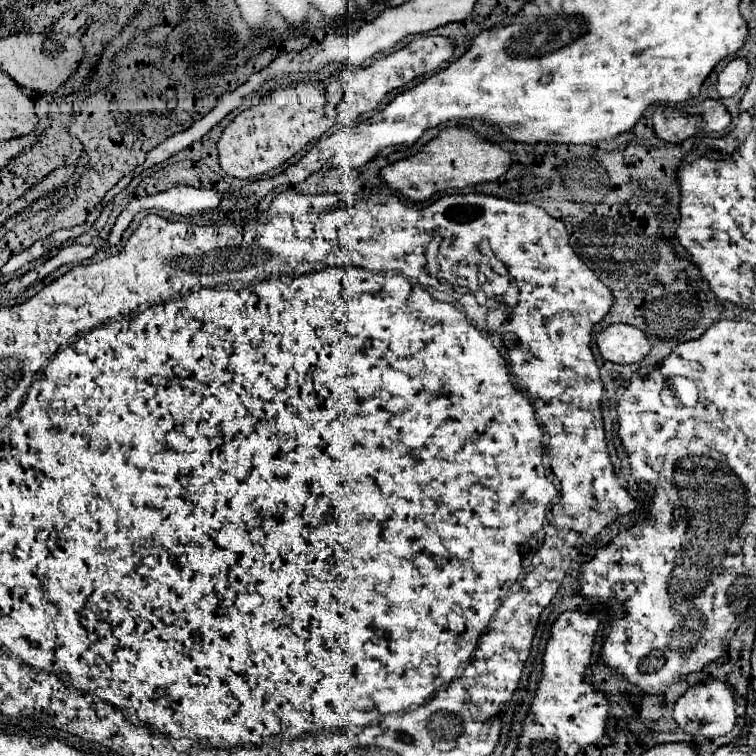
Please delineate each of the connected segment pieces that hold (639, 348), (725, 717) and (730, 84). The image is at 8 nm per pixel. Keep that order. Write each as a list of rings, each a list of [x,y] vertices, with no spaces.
[[[610,325],[596,337],[598,349],[606,361],[628,365],[642,361],[652,345],[648,337],[632,325]]]
[[[710,679],[706,683],[700,683],[700,685],[694,685],[694,687],[686,689],[678,697],[676,707],[674,707],[674,719],[692,737],[706,737],[706,739],[724,737],[726,733],[730,733],[734,729],[734,723],[736,723],[734,701],[736,701],[736,697],[724,681]]]
[[[744,57],[732,59],[718,75],[716,89],[720,97],[732,97],[734,93],[738,93],[746,75],[748,75],[748,61]]]

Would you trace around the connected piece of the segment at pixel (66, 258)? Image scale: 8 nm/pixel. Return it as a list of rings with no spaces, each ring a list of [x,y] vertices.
[[[78,243],[68,245],[68,247],[64,247],[64,249],[60,249],[58,255],[54,255],[52,259],[48,259],[44,265],[40,265],[40,267],[36,269],[38,279],[46,277],[48,273],[52,273],[54,269],[58,269],[58,267],[64,265],[64,263],[80,263],[80,261],[84,261],[86,257],[92,257],[94,253],[96,253],[96,251],[94,251],[92,247],[84,247],[84,245],[78,245]]]

